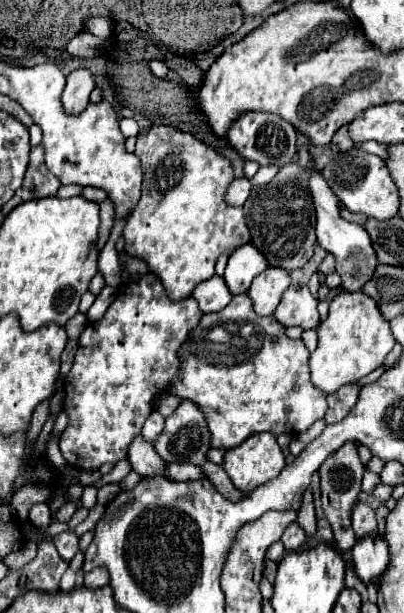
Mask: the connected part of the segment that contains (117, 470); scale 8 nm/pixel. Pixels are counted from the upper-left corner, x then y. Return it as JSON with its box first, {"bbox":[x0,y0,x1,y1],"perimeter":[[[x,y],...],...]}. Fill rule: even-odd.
{"bbox":[94,459,132,489],"perimeter":[[[122,459],[108,475],[104,475],[102,479],[98,480],[94,483],[94,486],[99,489],[104,485],[104,483],[120,483],[128,473],[132,471],[132,465],[130,465],[130,461],[128,459]]]}

